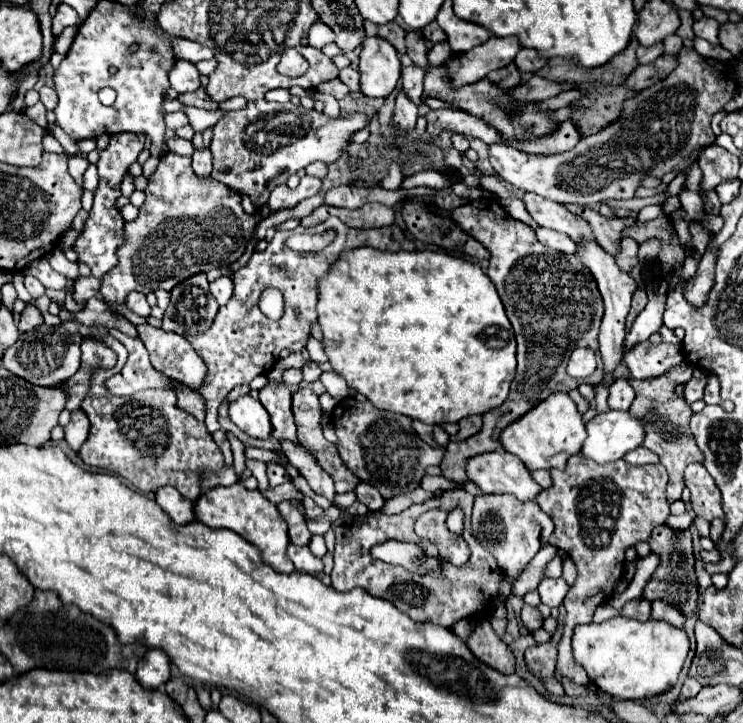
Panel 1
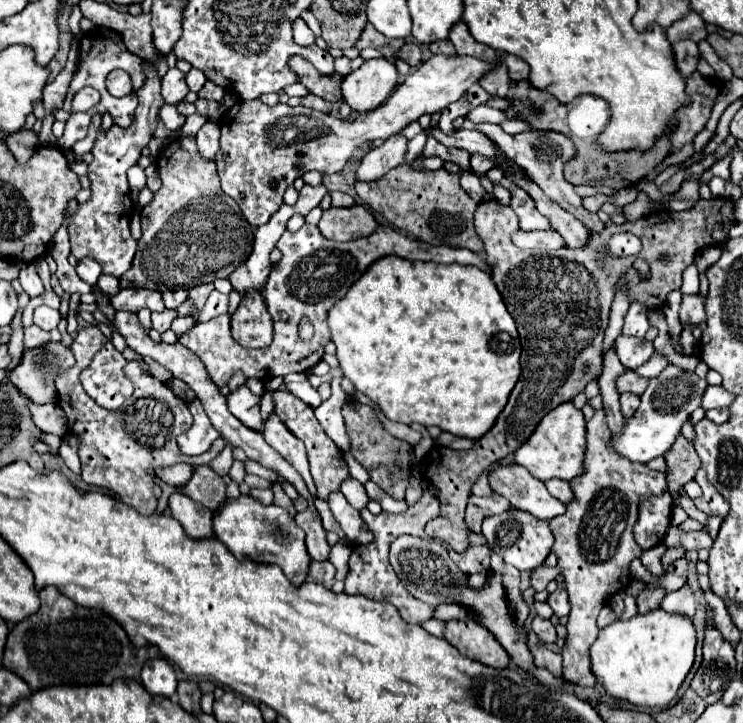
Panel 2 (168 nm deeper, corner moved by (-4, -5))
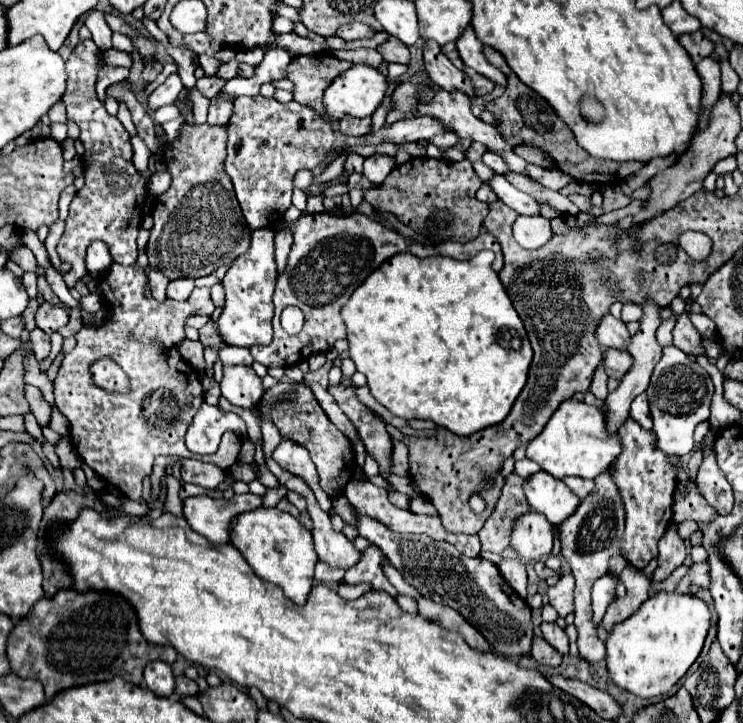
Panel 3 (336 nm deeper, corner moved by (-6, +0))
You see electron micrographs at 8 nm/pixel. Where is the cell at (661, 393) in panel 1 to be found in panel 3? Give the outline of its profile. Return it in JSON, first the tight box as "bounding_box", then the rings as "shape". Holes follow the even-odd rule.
{"bounding_box":[603,349,631,379],"shape":[[[605,349],[603,367],[609,377],[621,379],[627,373],[627,369],[631,367],[631,355],[627,355],[627,351],[619,351],[619,349]]]}

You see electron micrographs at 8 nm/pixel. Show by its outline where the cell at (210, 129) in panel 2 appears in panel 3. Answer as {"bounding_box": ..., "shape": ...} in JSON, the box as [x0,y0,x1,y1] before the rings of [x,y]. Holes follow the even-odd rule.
{"bounding_box":[207,93,235,125],"shape":[[[217,93],[217,95],[211,99],[207,123],[209,123],[209,125],[227,125],[229,117],[231,117],[233,101],[235,101],[235,97],[229,97],[229,95],[225,95],[225,93]]]}

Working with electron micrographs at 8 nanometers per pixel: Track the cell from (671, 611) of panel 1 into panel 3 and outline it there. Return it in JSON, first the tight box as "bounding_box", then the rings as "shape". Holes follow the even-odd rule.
{"bounding_box":[677,561,709,593],"shape":[[[703,561],[703,563],[693,563],[693,565],[689,567],[689,573],[681,579],[677,591],[687,593],[687,589],[689,589],[691,585],[709,585],[709,565],[707,565],[707,561]]]}

